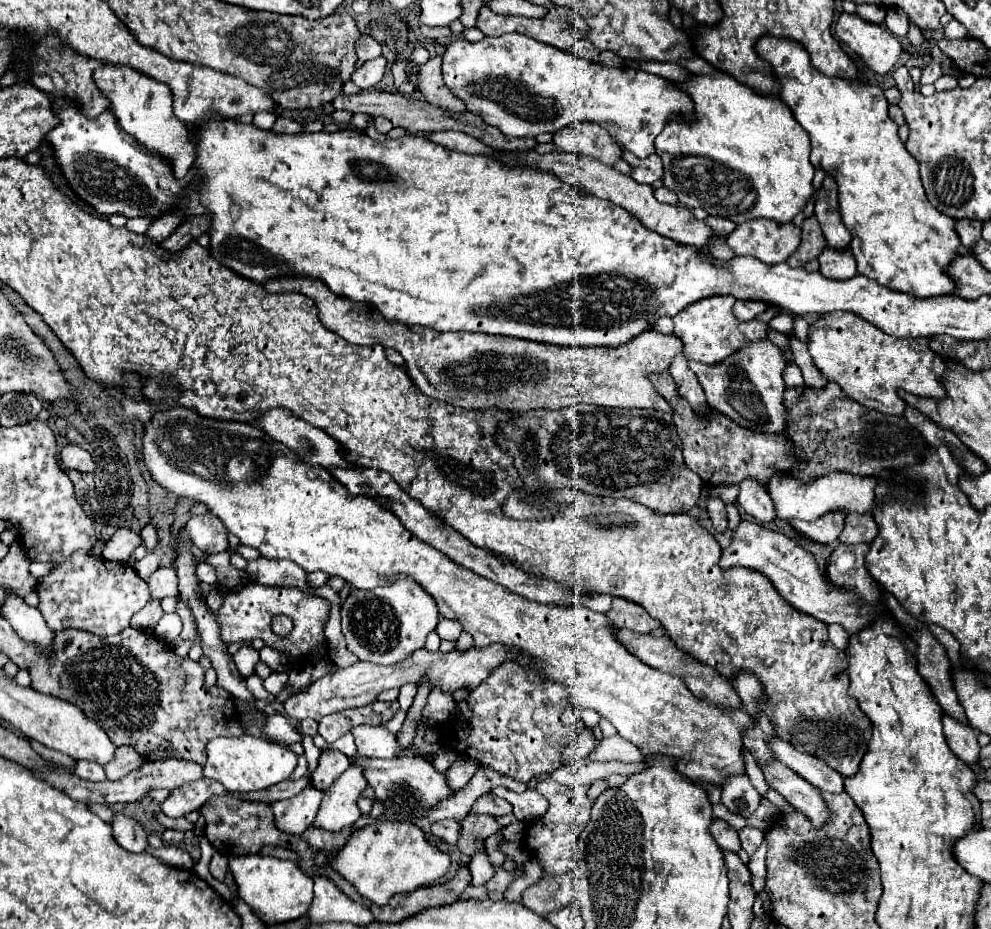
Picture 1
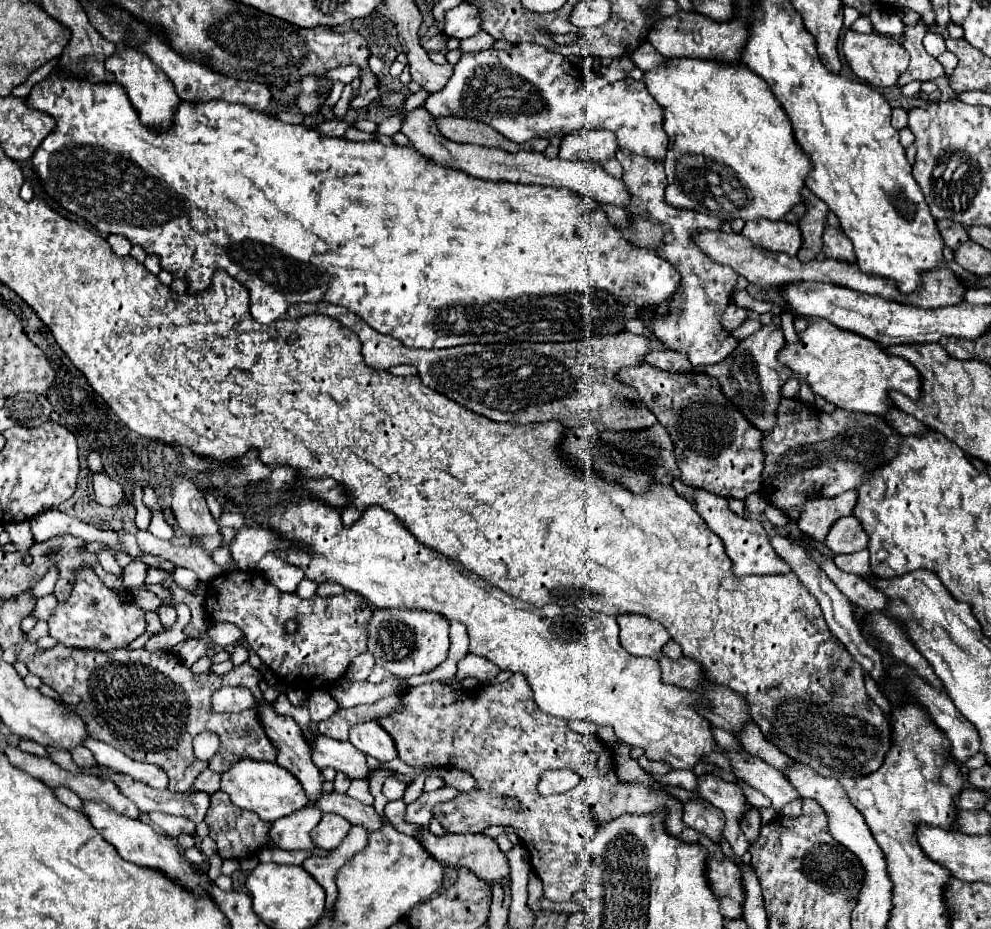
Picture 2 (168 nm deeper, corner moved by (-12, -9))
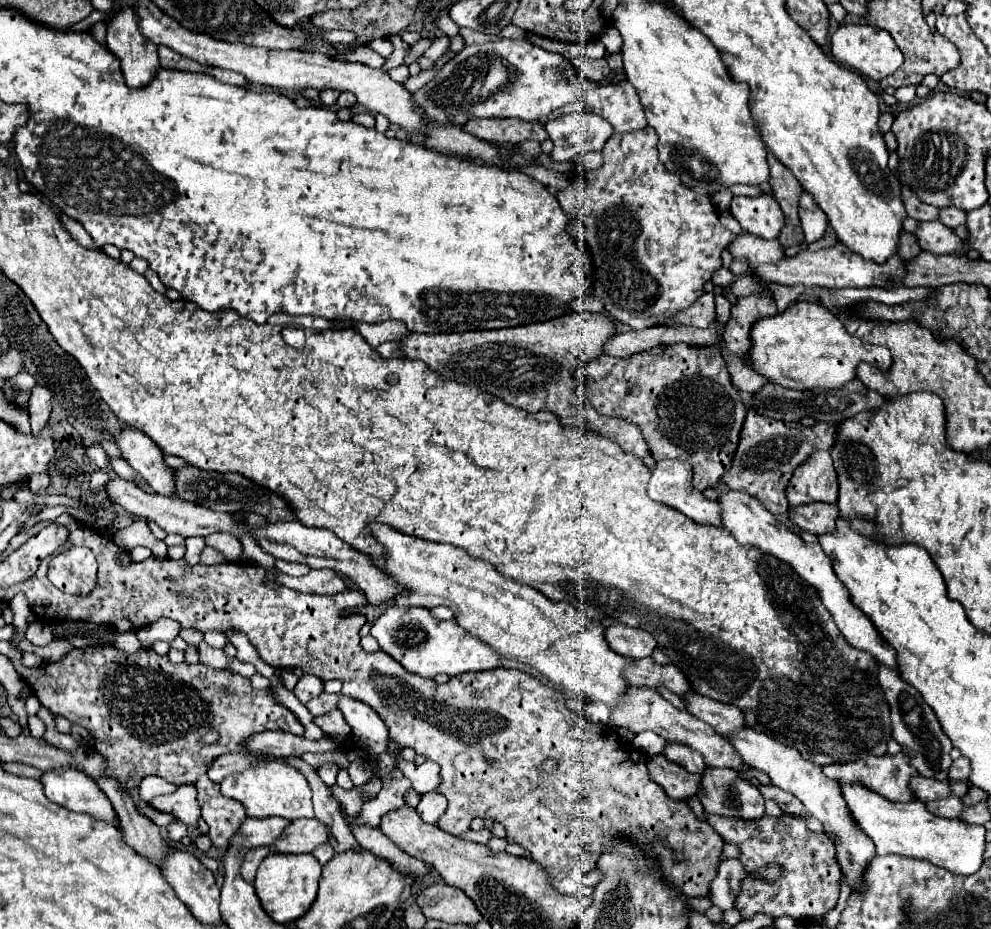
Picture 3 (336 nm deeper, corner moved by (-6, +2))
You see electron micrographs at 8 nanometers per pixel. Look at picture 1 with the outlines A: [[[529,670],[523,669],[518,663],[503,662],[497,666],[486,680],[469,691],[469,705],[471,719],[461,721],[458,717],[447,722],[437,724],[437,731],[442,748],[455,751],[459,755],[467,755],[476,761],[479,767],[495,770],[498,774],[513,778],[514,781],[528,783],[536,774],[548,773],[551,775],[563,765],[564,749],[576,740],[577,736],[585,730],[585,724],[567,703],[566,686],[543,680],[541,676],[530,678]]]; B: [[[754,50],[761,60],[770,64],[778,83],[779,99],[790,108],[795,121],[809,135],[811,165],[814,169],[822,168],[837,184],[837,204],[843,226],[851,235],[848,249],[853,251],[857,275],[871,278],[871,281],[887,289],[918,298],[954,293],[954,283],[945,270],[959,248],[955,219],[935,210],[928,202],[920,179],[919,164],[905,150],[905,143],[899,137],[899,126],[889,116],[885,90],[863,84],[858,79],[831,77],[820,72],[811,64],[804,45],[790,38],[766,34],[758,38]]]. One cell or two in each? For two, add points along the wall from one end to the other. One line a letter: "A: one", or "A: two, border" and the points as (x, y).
A: one
B: one

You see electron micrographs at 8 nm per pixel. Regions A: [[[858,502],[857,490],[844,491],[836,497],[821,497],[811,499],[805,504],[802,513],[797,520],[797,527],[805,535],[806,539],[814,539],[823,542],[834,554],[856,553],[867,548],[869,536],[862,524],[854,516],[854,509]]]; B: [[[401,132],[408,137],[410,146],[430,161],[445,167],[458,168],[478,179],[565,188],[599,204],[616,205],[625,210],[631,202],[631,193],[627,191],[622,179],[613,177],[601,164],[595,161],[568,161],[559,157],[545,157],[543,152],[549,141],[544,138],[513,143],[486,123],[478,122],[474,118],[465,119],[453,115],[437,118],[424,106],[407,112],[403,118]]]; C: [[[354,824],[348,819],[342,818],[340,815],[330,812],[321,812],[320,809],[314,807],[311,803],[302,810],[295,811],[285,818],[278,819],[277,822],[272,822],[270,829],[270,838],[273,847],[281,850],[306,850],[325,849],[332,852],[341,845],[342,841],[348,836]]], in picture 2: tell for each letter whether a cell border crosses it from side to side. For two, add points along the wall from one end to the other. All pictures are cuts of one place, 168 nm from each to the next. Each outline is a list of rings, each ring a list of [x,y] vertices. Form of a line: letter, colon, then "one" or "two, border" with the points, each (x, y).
A: two, border (853, 516), (848, 515), (839, 518), (829, 528), (823, 542)
B: two, border (434, 117), (436, 129), (455, 142), (508, 151), (534, 150), (542, 153)
C: two, border (321, 812), (319, 822), (310, 834), (311, 840), (317, 847)

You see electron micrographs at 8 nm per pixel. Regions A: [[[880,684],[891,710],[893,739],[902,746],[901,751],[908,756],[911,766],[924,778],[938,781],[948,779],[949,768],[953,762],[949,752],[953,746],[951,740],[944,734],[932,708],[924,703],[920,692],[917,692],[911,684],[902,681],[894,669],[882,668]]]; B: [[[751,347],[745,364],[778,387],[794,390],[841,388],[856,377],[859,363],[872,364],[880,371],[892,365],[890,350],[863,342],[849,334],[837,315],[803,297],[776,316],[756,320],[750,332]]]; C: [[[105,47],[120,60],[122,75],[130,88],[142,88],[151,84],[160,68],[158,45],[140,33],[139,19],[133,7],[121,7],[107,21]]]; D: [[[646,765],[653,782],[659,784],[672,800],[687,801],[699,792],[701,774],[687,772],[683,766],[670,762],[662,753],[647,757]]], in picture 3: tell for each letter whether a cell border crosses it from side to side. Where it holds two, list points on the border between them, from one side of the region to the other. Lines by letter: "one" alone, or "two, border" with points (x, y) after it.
A: one
B: one
C: one
D: one

